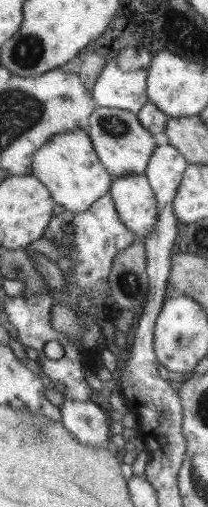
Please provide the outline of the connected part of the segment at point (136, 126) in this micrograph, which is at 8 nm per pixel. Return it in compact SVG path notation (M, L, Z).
M96 106L86 124L98 159L112 178L130 174L144 174L152 152L156 149L154 136L142 127L137 114L122 109Z

